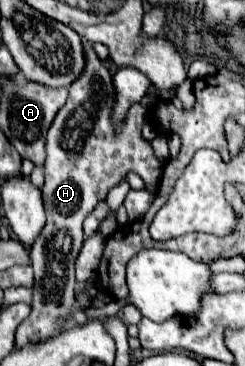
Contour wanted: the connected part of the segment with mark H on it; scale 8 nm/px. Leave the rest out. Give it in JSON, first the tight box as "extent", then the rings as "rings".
{"extent":[16,40,162,348],"rings":[[[82,40],[82,44],[86,46],[86,72],[68,88],[68,100],[58,110],[46,138],[48,156],[44,164],[46,182],[42,188],[42,198],[48,220],[42,236],[30,250],[34,268],[32,312],[16,330],[16,348],[56,336],[64,320],[70,316],[76,302],[74,292],[78,286],[74,278],[74,264],[84,242],[82,222],[94,210],[94,206],[104,200],[108,190],[120,184],[130,170],[142,176],[146,184],[144,190],[150,194],[156,194],[162,176],[162,162],[154,156],[150,142],[142,138],[142,126],[148,120],[148,108],[134,104],[126,124],[122,124],[122,132],[114,134],[110,124],[110,104],[114,100],[110,70],[98,60],[88,40]]]}

